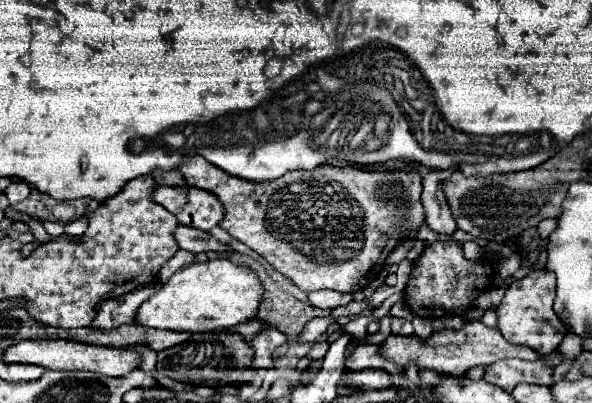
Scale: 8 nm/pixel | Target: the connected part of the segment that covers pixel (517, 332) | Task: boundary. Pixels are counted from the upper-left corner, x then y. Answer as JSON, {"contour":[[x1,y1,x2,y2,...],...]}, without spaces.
{"contour":[[545,269,533,271,527,277,513,281,495,309,497,327,501,335,515,345,527,345,539,351,541,357,553,353,567,333,567,329,553,311,553,297,555,297,555,275,551,275]]}

